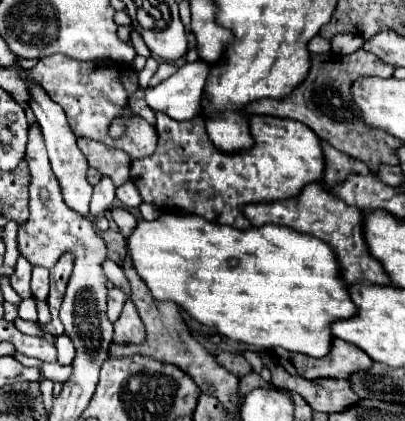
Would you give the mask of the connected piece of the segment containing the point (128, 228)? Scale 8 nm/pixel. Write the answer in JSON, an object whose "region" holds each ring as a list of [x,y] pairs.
{"region":[[[112,209],[112,219],[120,227],[120,233],[124,235],[124,241],[126,241],[126,237],[130,237],[130,233],[134,231],[134,227],[138,223],[138,219],[126,209]]]}

